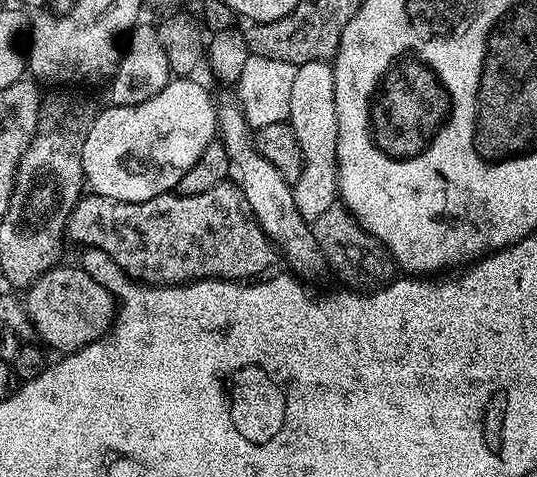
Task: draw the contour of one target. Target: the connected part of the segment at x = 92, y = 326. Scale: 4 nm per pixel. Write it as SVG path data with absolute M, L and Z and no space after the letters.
M61 263L45 271L34 284L28 286L23 298L35 336L41 337L39 340L49 350L57 349L60 355L86 347L107 333L116 320L118 308L116 298L106 287L102 287L102 283L94 283L84 269L72 265Z

